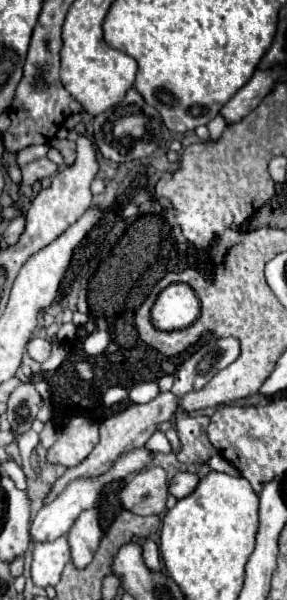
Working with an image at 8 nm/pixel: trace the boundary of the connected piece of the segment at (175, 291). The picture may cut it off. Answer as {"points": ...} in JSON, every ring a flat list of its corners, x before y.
{"points":[[168,285,152,307,152,325,156,329,174,331,190,327,200,315,200,301,194,291,184,285]]}

